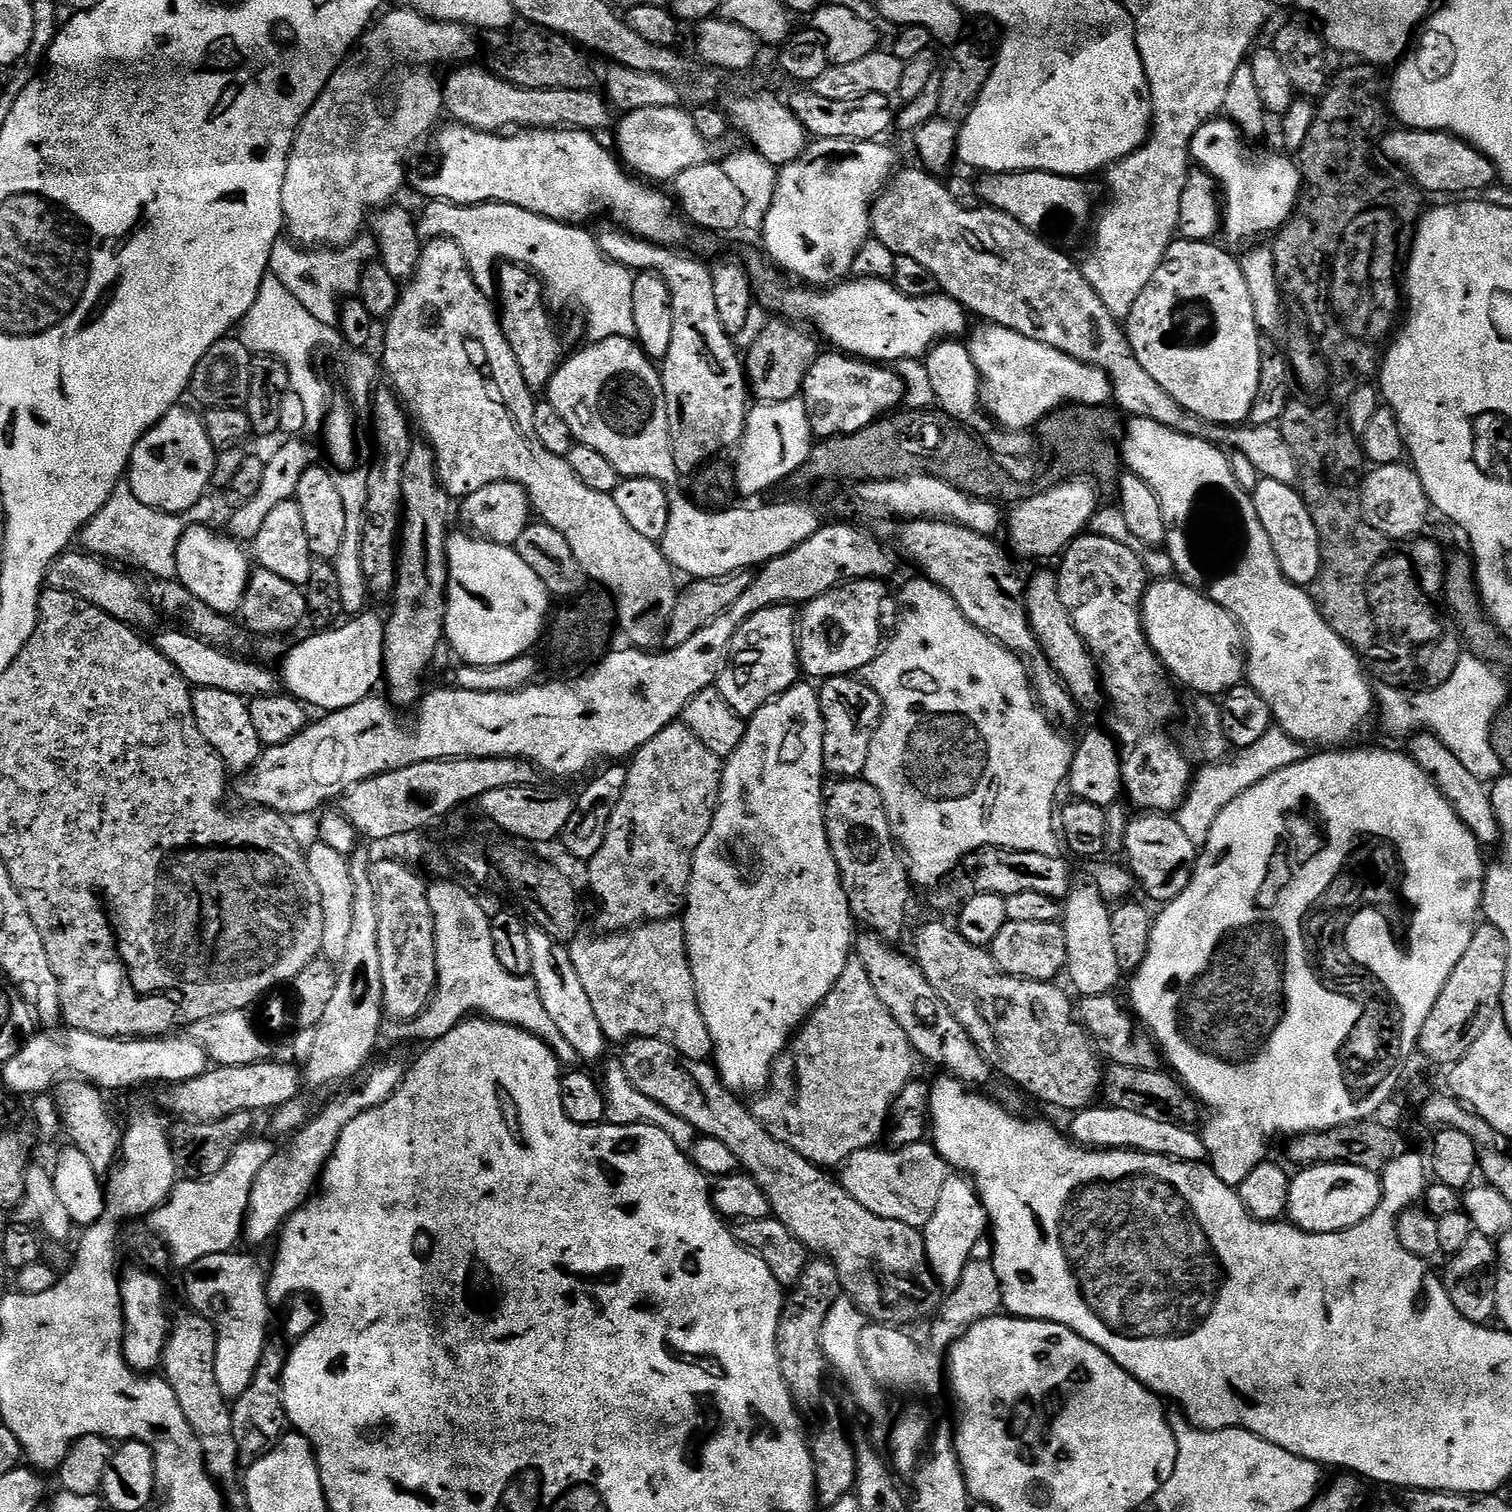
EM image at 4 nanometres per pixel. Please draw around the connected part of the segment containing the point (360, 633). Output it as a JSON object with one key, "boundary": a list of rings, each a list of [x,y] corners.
{"boundary":[[[368,611],[338,628],[304,639],[285,653],[280,677],[293,699],[329,713],[346,709],[375,691],[374,686],[383,679],[386,622]]]}

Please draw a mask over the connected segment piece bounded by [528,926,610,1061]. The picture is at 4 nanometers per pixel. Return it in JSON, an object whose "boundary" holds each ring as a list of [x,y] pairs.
{"boundary":[[[535,926],[529,927],[528,937],[532,981],[538,986],[538,998],[542,998],[542,1006],[546,1006],[550,1018],[554,1018],[554,1026],[562,1030],[562,1038],[566,1038],[566,1042],[574,1046],[581,1061],[602,1059],[604,1047],[609,1047],[610,1041],[602,1026],[598,1026],[598,1014],[594,1014],[594,1005],[582,986],[582,978],[578,978],[578,970],[574,970],[574,962],[570,958],[568,948],[561,941],[546,934],[546,930]]]}

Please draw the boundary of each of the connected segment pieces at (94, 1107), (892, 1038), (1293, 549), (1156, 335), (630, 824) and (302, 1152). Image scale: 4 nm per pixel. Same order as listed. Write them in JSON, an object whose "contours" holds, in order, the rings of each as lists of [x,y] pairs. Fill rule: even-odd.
{"contours":[[[[69,1078],[55,1089],[56,1105],[60,1110],[60,1123],[63,1135],[69,1136],[71,1147],[82,1150],[90,1158],[90,1166],[101,1174],[107,1173],[116,1163],[120,1154],[121,1125],[116,1125],[108,1104],[104,1101],[105,1093],[88,1084],[85,1080]]],[[[855,958],[846,962],[846,970],[838,982],[826,994],[826,998],[812,1011],[802,1027],[792,1037],[772,1069],[771,1080],[775,1084],[808,1084],[808,1104],[800,1104],[800,1100],[792,1100],[792,1092],[788,1088],[780,1088],[780,1092],[767,1089],[772,1095],[772,1108],[784,1108],[784,1116],[792,1120],[792,1116],[800,1116],[796,1108],[808,1108],[808,1148],[800,1148],[798,1154],[806,1158],[817,1168],[825,1170],[839,1169],[840,1165],[858,1150],[866,1150],[877,1143],[876,1140],[885,1135],[892,1112],[893,1101],[903,1092],[903,1088],[913,1081],[918,1057],[912,1050],[910,1038],[906,1038],[906,1030],[894,1022],[894,1014],[882,1006],[882,998],[870,983],[870,974],[866,974],[866,966]]],[[[1262,478],[1256,487],[1254,499],[1258,518],[1262,518],[1262,526],[1266,526],[1266,534],[1270,534],[1274,554],[1284,575],[1294,584],[1311,585],[1320,572],[1320,539],[1318,530],[1314,526],[1314,518],[1310,518],[1310,510],[1306,506],[1303,495],[1291,484]]],[[[1177,238],[1166,250],[1158,270],[1154,270],[1154,278],[1150,278],[1146,290],[1142,290],[1142,294],[1138,294],[1138,302],[1134,302],[1134,306],[1126,318],[1128,341],[1138,358],[1138,362],[1142,362],[1142,370],[1146,370],[1146,374],[1150,374],[1150,378],[1154,378],[1154,382],[1158,382],[1158,386],[1162,386],[1162,390],[1166,390],[1166,394],[1170,394],[1170,398],[1174,398],[1174,402],[1178,402],[1190,414],[1194,414],[1199,420],[1205,420],[1208,424],[1243,425],[1249,419],[1255,396],[1258,394],[1259,332],[1258,326],[1255,324],[1254,305],[1251,302],[1249,287],[1246,286],[1246,278],[1243,277],[1240,263],[1241,261],[1236,256],[1234,258],[1226,249],[1219,248],[1216,242]]],[[[683,722],[667,724],[657,736],[650,738],[650,742],[646,742],[646,746],[642,746],[631,757],[627,770],[626,790],[622,790],[622,799],[618,801],[618,807],[614,810],[614,818],[610,818],[610,826],[606,828],[606,842],[602,842],[602,850],[598,850],[598,854],[594,854],[594,858],[587,861],[586,864],[588,884],[592,887],[593,894],[596,895],[596,924],[600,927],[597,929],[604,934],[627,932],[629,928],[635,928],[637,924],[651,924],[653,920],[671,920],[683,913],[684,897],[688,895],[694,854],[698,850],[698,846],[702,846],[702,838],[706,838],[706,834],[714,822],[716,801],[720,799],[721,757],[708,749]]],[[[384,1060],[377,1068],[371,1068],[363,1073],[364,1081],[357,1088],[334,1097],[313,1120],[311,1117],[304,1127],[285,1143],[289,1144],[281,1152],[280,1149],[273,1151],[270,1162],[262,1166],[258,1178],[254,1180],[254,1190],[250,1190],[250,1202],[244,1215],[242,1236],[245,1241],[266,1244],[277,1239],[284,1223],[313,1195],[324,1167],[334,1152],[334,1146],[342,1136],[342,1130],[350,1122],[354,1122],[358,1114],[366,1114],[366,1110],[374,1110],[374,1106],[382,1106],[382,1102],[386,1102],[386,1098],[390,1098],[404,1081],[406,1064],[400,1060]]]]}

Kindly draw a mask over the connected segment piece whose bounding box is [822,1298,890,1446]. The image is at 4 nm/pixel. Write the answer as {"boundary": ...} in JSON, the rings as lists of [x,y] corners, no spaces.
{"boundary":[[[841,1298],[836,1305],[826,1314],[826,1326],[822,1326],[822,1350],[829,1365],[836,1368],[844,1378],[849,1392],[856,1399],[856,1404],[868,1415],[868,1420],[872,1423],[872,1433],[870,1439],[877,1446],[887,1445],[888,1433],[890,1431],[890,1415],[888,1416],[888,1400],[885,1389],[870,1374],[866,1362],[863,1361],[861,1349],[862,1330],[866,1325],[866,1317],[851,1300]]]}

